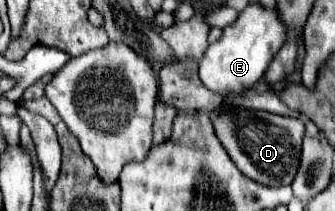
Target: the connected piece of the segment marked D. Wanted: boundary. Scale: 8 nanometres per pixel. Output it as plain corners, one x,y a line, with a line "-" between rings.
218,107
210,113
216,137
228,151
236,167
252,181
266,187
290,185
298,163
304,137
304,123
298,117
282,117
266,111
248,111
238,107

